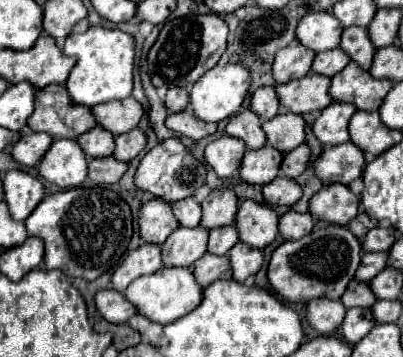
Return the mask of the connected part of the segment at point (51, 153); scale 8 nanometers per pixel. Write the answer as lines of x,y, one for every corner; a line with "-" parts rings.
53,140
37,170
59,188
75,188
87,180
87,160
75,140

